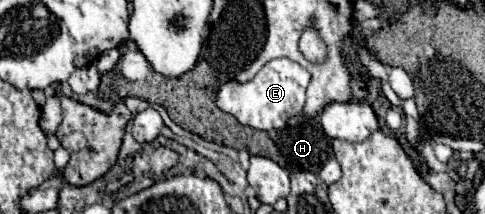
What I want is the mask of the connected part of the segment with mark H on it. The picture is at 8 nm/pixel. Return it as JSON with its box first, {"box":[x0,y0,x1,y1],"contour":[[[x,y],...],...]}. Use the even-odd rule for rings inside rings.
{"box":[98,60,330,174],"contour":[[[198,60],[198,66],[194,70],[178,78],[164,78],[156,72],[150,72],[144,84],[140,86],[134,82],[128,82],[116,68],[110,74],[102,76],[98,96],[110,98],[110,100],[118,100],[126,96],[140,96],[140,98],[150,100],[150,104],[162,104],[168,110],[170,118],[184,130],[198,134],[200,138],[206,136],[206,140],[218,140],[218,144],[230,144],[230,148],[236,148],[236,150],[246,148],[250,154],[266,156],[274,160],[276,164],[280,164],[282,168],[286,168],[288,172],[308,170],[308,172],[318,174],[318,170],[330,158],[330,138],[326,138],[318,122],[302,122],[296,126],[286,126],[284,130],[270,130],[270,132],[254,130],[250,126],[240,124],[238,120],[234,120],[234,116],[222,112],[216,106],[218,88],[220,88],[218,74],[210,68],[206,60]]]}

